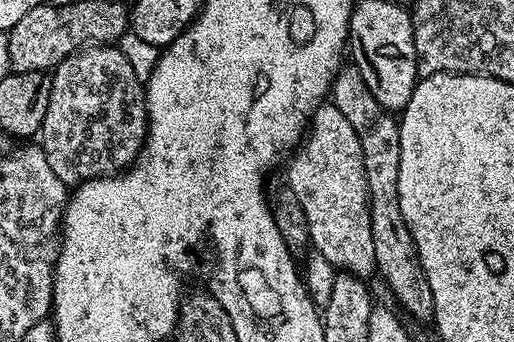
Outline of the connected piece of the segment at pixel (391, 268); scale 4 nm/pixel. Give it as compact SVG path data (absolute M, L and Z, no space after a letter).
M354 66L341 67L332 80L331 103L342 110L344 117L354 126L358 142L362 142L362 154L366 166L366 186L370 202L370 234L374 234L374 258L376 272L384 275L396 300L416 320L432 320L434 294L430 294L430 282L426 282L426 270L418 258L418 246L402 218L402 206L398 202L398 166L400 165L400 126L397 117L387 112L370 94L362 74Z

